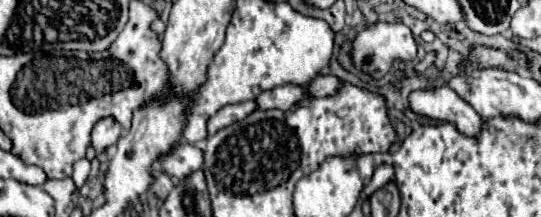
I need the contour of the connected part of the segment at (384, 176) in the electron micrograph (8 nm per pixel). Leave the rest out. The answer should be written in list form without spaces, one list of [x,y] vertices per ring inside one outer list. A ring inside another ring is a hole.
[[[380,164],[380,166],[374,170],[374,176],[372,176],[370,184],[364,188],[362,200],[366,200],[368,196],[372,196],[378,188],[382,188],[384,184],[388,184],[390,180],[394,180],[394,168],[388,166],[388,164]]]

